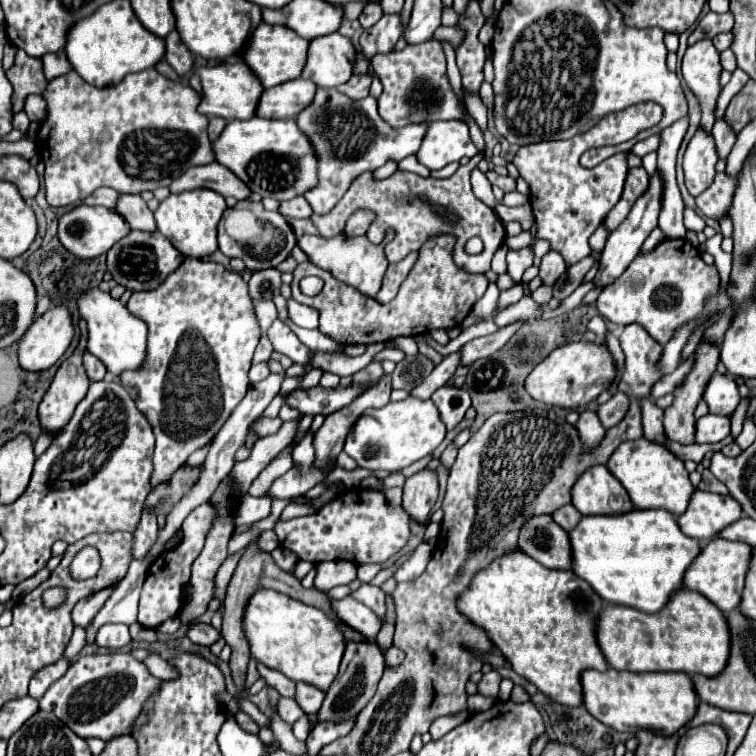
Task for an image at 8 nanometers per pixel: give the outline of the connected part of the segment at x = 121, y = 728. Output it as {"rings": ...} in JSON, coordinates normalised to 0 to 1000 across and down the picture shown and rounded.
{"rings":[[[167,861],[143,866],[106,869],[93,880],[87,893],[69,906],[53,925],[53,938],[71,943],[108,978],[146,980],[153,972],[175,972],[180,948],[190,938],[190,927],[212,917],[214,901],[196,882]]]}

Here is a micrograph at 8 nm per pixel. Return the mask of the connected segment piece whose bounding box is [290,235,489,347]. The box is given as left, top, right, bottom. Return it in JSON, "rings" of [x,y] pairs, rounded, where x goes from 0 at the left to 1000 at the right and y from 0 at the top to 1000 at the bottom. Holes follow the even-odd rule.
{"rings":[[[577,311],[561,321],[556,329],[556,340],[548,348],[542,364],[529,377],[529,385],[521,398],[513,403],[500,401],[492,393],[479,390],[474,382],[444,372],[434,358],[418,353],[415,348],[394,348],[389,356],[386,369],[386,396],[419,409],[423,414],[422,437],[450,454],[458,456],[492,456],[492,454],[511,454],[524,446],[548,446],[558,440],[569,440],[574,435],[598,435],[601,430],[611,430],[619,419],[624,403],[642,388],[647,372],[643,364],[624,362],[598,345],[598,324],[603,321],[601,313]],[[405,364],[418,364],[429,369],[429,382],[418,393],[399,390],[394,374]]]}

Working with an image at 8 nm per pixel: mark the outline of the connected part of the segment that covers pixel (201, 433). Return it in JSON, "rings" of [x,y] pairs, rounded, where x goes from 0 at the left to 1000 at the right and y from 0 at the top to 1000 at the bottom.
{"rings":[[[246,340],[241,351],[228,358],[217,374],[212,374],[212,380],[175,388],[169,411],[196,430],[196,472],[190,475],[190,488],[159,493],[159,504],[180,515],[180,538],[193,546],[193,554],[206,575],[201,607],[204,620],[198,631],[198,642],[204,647],[206,642],[222,639],[228,626],[249,607],[249,602],[278,589],[280,578],[286,578],[307,541],[312,541],[312,536],[323,528],[331,512],[328,488],[344,448],[344,433],[339,427],[328,377],[320,372],[320,364],[302,358],[291,348],[251,340]]]}

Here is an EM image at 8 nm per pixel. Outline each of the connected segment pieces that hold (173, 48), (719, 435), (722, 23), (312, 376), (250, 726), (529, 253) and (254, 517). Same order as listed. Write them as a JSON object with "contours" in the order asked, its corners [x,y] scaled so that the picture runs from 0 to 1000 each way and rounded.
{"contours":[[[[235,41],[222,44],[222,49],[217,49],[220,57],[220,67],[217,67],[217,78],[225,83],[225,89],[235,97],[235,99],[246,99],[254,91],[254,70],[249,67],[249,62],[238,54]]],[[[931,549],[921,557],[921,586],[950,586],[966,575],[966,554],[952,549]]],[[[960,15],[960,17],[937,17],[926,30],[923,36],[915,41],[915,46],[910,49],[910,57],[921,57],[926,52],[942,52],[947,49],[950,44],[958,44],[958,41],[966,41],[971,33],[971,22],[968,22],[968,15]]],[[[413,488],[413,491],[407,491],[405,499],[399,501],[399,507],[394,509],[394,515],[410,515],[410,512],[418,512],[421,504],[423,504],[423,499],[426,499],[423,488]]],[[[315,940],[312,946],[310,946],[310,951],[312,951],[312,956],[325,967],[325,970],[341,970],[341,959],[325,946],[325,943],[320,943],[320,940]]],[[[690,327],[685,332],[672,332],[672,364],[688,374],[690,361],[704,351],[706,345],[706,332],[704,327]]],[[[320,655],[315,679],[310,681],[310,694],[328,694],[339,692],[344,687],[352,687],[357,681],[357,660],[354,657],[333,657]]]]}

